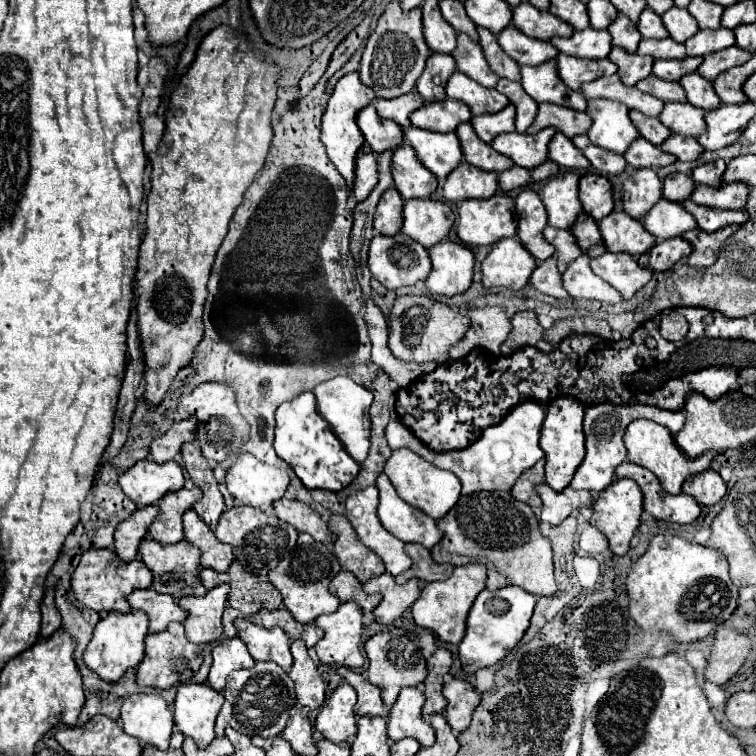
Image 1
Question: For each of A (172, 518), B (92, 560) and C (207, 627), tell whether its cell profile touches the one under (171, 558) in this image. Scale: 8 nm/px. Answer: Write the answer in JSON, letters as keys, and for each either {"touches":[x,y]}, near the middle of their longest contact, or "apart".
{"A":{"touches":[164,543]},"B":{"touches":[148,568]},"C":{"touches":[193,595]}}

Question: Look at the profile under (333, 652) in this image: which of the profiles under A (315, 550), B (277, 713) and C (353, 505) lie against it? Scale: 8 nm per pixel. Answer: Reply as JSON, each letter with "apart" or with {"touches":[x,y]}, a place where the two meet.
{"A":{"touches":[327,613]},"B":"apart","C":"apart"}

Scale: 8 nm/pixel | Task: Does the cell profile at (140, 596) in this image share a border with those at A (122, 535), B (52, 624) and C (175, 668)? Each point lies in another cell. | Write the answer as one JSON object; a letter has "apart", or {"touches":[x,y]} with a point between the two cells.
{"A":"apart","B":"apart","C":{"touches":[166,627]}}

